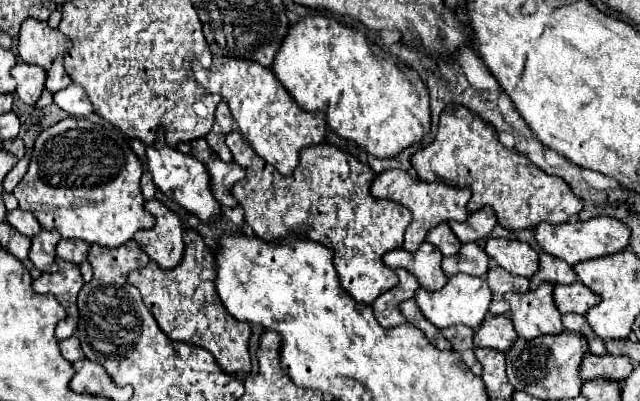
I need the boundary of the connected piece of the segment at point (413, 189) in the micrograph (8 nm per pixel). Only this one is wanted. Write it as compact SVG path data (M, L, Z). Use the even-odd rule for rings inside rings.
M388 169L376 175L370 193L378 199L390 199L396 201L412 211L412 223L406 229L406 239L404 239L404 249L406 251L416 251L420 243L426 239L426 233L436 227L438 223L444 221L464 221L468 217L466 203L470 201L470 191L468 189L458 189L458 187L448 187L444 183L424 183L424 181L414 181L410 173L400 171L400 169Z

